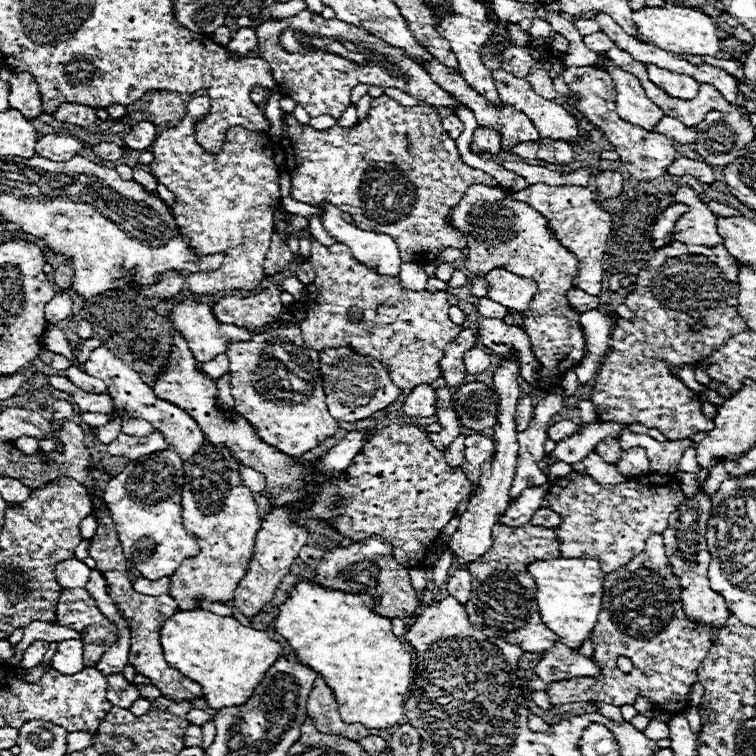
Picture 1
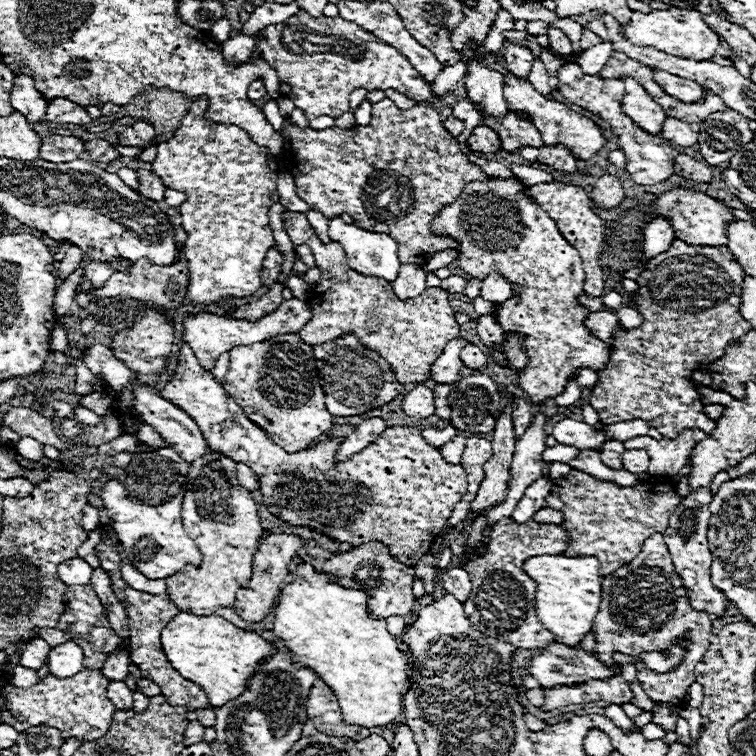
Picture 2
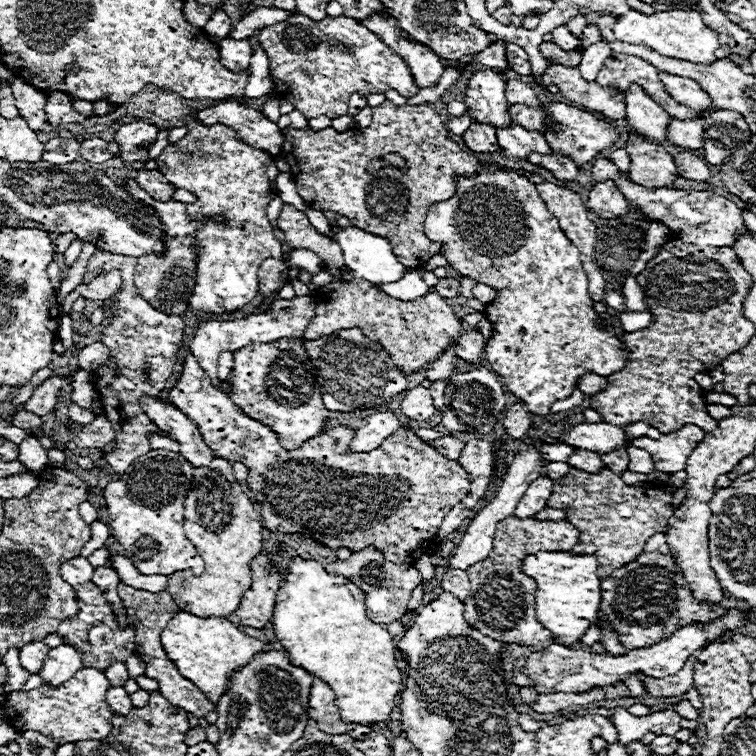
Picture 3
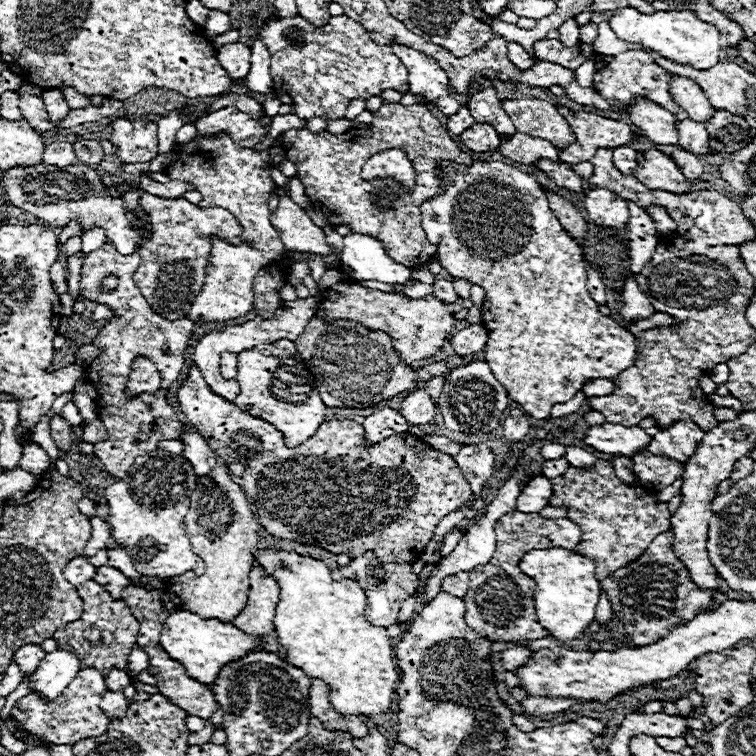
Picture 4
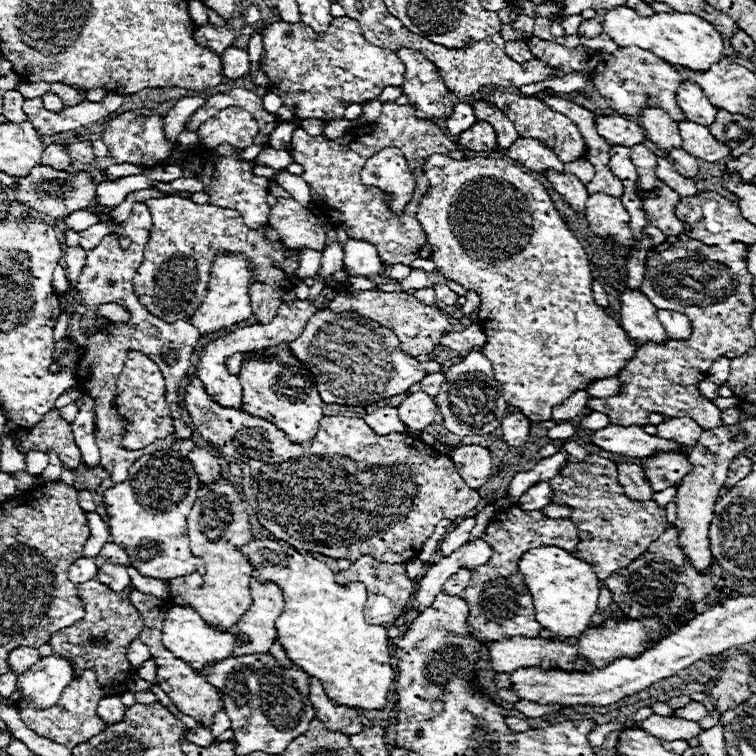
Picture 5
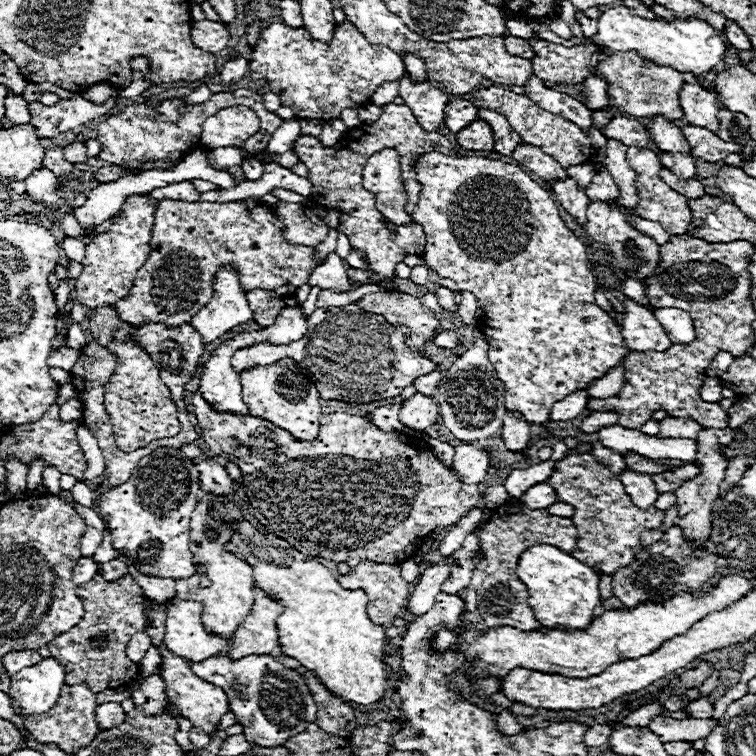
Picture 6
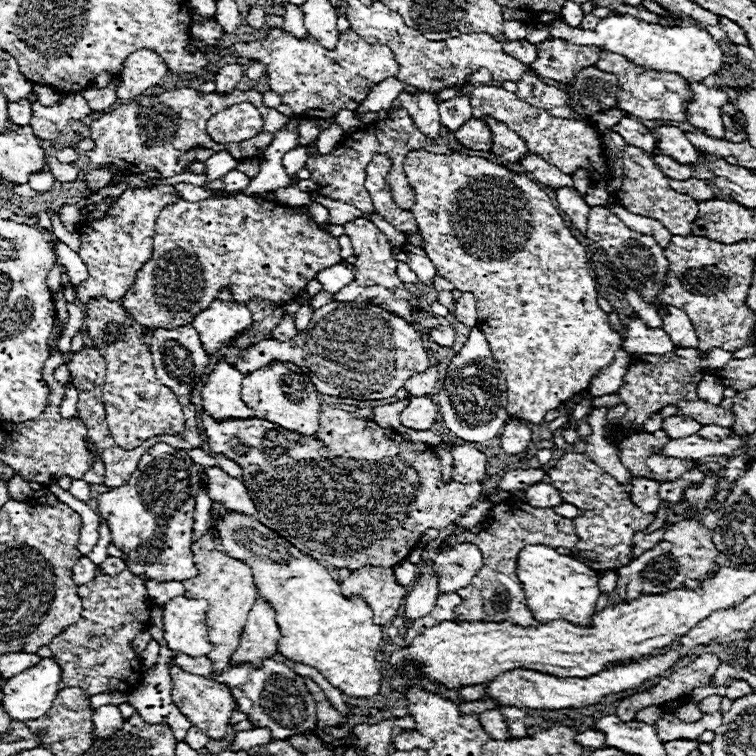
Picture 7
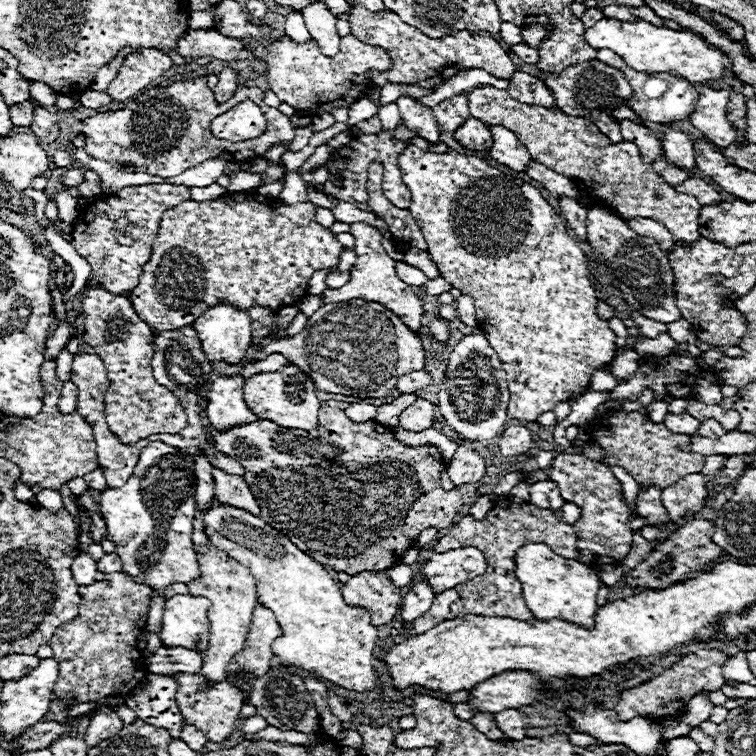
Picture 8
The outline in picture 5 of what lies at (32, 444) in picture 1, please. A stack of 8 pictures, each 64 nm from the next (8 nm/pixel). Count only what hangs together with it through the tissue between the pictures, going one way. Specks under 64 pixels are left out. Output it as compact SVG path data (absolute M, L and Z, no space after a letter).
M30 450L24 458L26 462L26 472L32 472L32 474L42 474L42 470L48 466L48 454L46 452L36 452L36 450Z

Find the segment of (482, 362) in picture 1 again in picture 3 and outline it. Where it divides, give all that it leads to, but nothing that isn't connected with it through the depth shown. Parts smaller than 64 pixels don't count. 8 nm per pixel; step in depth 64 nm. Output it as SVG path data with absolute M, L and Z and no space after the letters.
M478 330L464 332L464 334L460 336L460 340L456 340L456 344L458 344L456 354L458 354L462 360L466 360L466 362L470 362L470 364L480 364L480 362L482 362L486 342L484 342L484 338L482 338L482 334L480 334Z

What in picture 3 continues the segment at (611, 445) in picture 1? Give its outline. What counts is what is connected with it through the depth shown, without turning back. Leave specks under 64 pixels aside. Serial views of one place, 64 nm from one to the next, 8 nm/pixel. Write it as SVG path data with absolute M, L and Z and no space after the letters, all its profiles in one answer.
M618 448L618 450L612 450L612 452L608 452L608 454L602 454L602 460L604 460L604 464L612 470L612 472L616 472L618 476L626 470L626 466L628 466L628 456L626 456L626 450L624 448Z

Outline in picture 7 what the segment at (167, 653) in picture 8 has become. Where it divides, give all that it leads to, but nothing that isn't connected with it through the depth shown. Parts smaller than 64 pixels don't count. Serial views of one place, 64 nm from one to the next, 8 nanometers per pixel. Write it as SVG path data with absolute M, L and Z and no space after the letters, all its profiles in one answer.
M174 654L172 664L184 668L186 672L200 674L204 678L216 680L220 684L226 684L232 690L232 696L236 700L236 710L246 712L248 720L256 724L256 728L268 728L272 734L272 740L286 740L294 734L306 732L316 726L316 702L312 694L308 692L304 678L292 672L284 662L276 662L272 658L262 660L260 668L254 668L252 664L238 664L238 666L226 666L222 674L212 672L212 662L208 658L190 658L184 654Z

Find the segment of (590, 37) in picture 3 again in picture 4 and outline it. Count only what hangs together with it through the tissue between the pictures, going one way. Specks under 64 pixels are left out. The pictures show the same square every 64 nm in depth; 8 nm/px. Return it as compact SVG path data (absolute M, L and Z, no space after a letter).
M588 22L586 26L580 28L580 42L582 44L592 44L598 38L598 26L594 22Z

